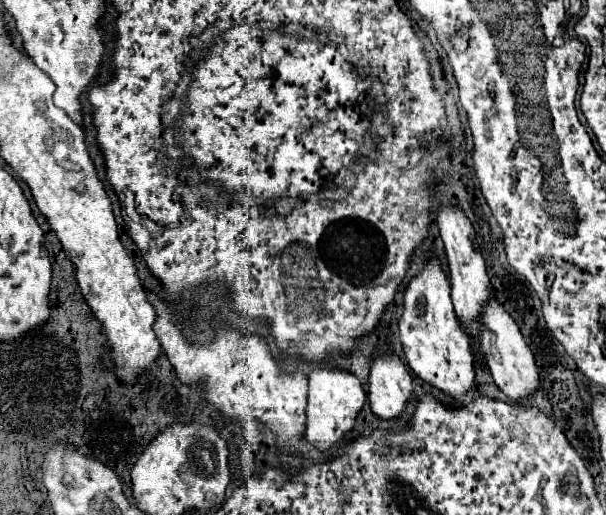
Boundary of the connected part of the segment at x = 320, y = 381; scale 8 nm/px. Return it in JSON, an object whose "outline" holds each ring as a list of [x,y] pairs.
{"outline":[[[314,367],[312,375],[308,379],[308,385],[310,385],[308,407],[306,407],[308,429],[306,429],[304,437],[320,453],[326,453],[354,429],[356,417],[366,403],[366,393],[356,375],[346,373],[346,371],[328,369],[328,367]]]}

